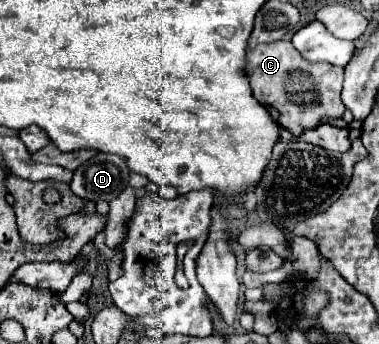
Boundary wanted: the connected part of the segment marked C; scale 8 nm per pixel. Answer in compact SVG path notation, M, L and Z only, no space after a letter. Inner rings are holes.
M286 40L274 42L274 44L258 44L256 48L248 50L248 76L252 84L254 98L264 104L264 108L270 112L274 122L278 122L284 130L288 130L294 138L300 138L304 130L312 130L314 126L320 126L326 118L342 118L346 106L340 100L342 90L342 78L344 70L334 64L324 62L306 62L302 54ZM292 74L308 74L310 86L294 86L294 98L292 102L290 94L286 92L286 82Z

